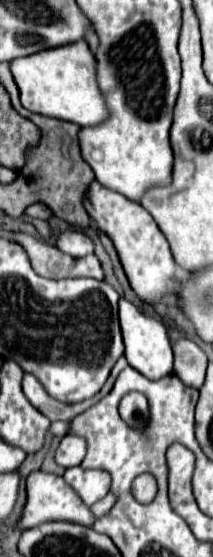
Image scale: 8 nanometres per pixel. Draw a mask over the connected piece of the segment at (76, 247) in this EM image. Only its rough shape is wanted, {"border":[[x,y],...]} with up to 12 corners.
{"border":[[63,231],[55,243],[71,257],[93,253],[93,241],[81,231]]}

